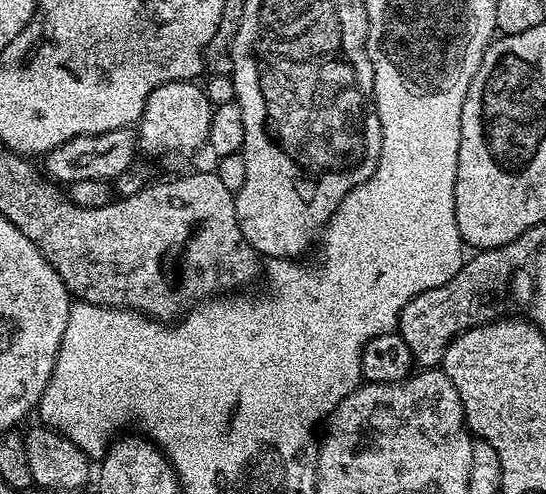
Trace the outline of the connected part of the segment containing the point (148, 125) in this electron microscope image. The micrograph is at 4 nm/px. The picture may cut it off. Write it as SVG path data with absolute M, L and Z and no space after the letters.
M188 80L153 88L147 97L143 117L137 123L137 146L142 153L144 150L149 157L155 158L158 154L191 154L207 146L213 102L207 99L201 87L195 85L199 84Z

